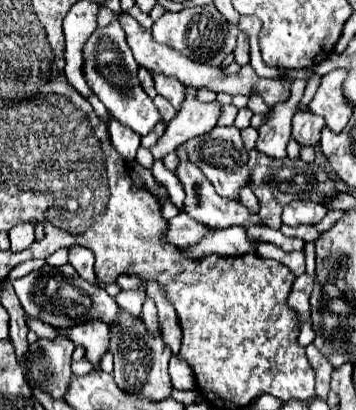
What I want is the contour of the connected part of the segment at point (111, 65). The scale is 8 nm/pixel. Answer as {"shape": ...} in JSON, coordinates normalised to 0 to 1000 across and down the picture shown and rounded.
{"shape":[[[331,46],[315,51],[303,66],[275,66],[253,85],[236,115],[236,188],[247,207],[298,256],[298,266],[320,290],[331,290],[343,305],[365,310],[388,329],[416,329],[438,310],[438,300],[455,295],[455,280],[444,276],[427,241],[393,212],[382,173],[388,154],[376,149],[365,115],[354,110],[354,80],[343,76]]]}

